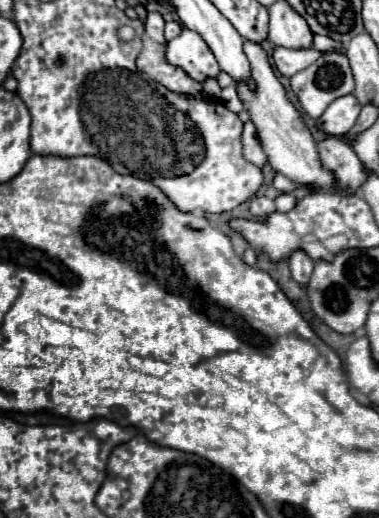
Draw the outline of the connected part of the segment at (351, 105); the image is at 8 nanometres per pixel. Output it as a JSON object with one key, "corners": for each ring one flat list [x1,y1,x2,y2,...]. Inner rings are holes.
{"corners":[[353,95,339,97,317,119,317,129,331,137,343,137,355,125,359,111,361,107]]}

